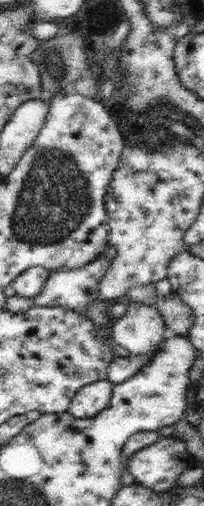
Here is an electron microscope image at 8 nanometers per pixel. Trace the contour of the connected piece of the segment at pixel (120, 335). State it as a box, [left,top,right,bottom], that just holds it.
[112,301,168,354]

